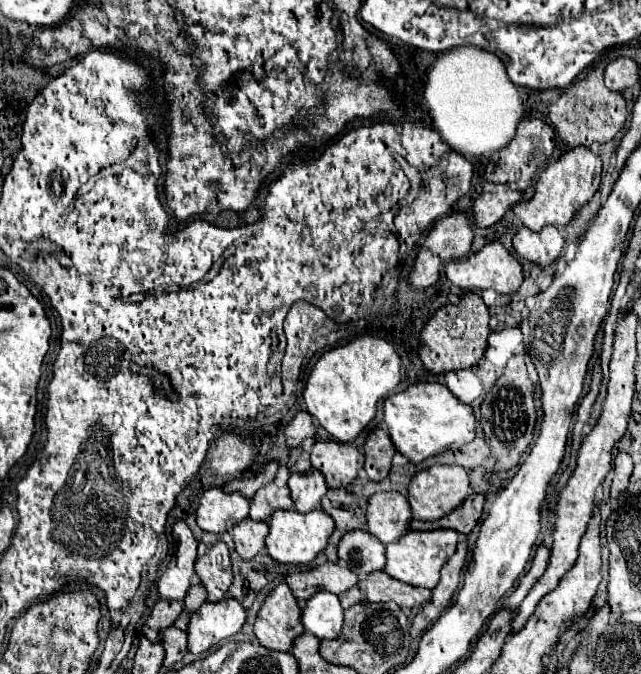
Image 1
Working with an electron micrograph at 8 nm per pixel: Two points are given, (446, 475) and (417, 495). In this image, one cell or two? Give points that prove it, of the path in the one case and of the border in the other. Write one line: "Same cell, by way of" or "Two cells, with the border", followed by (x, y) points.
Same cell, by way of (430, 492)

